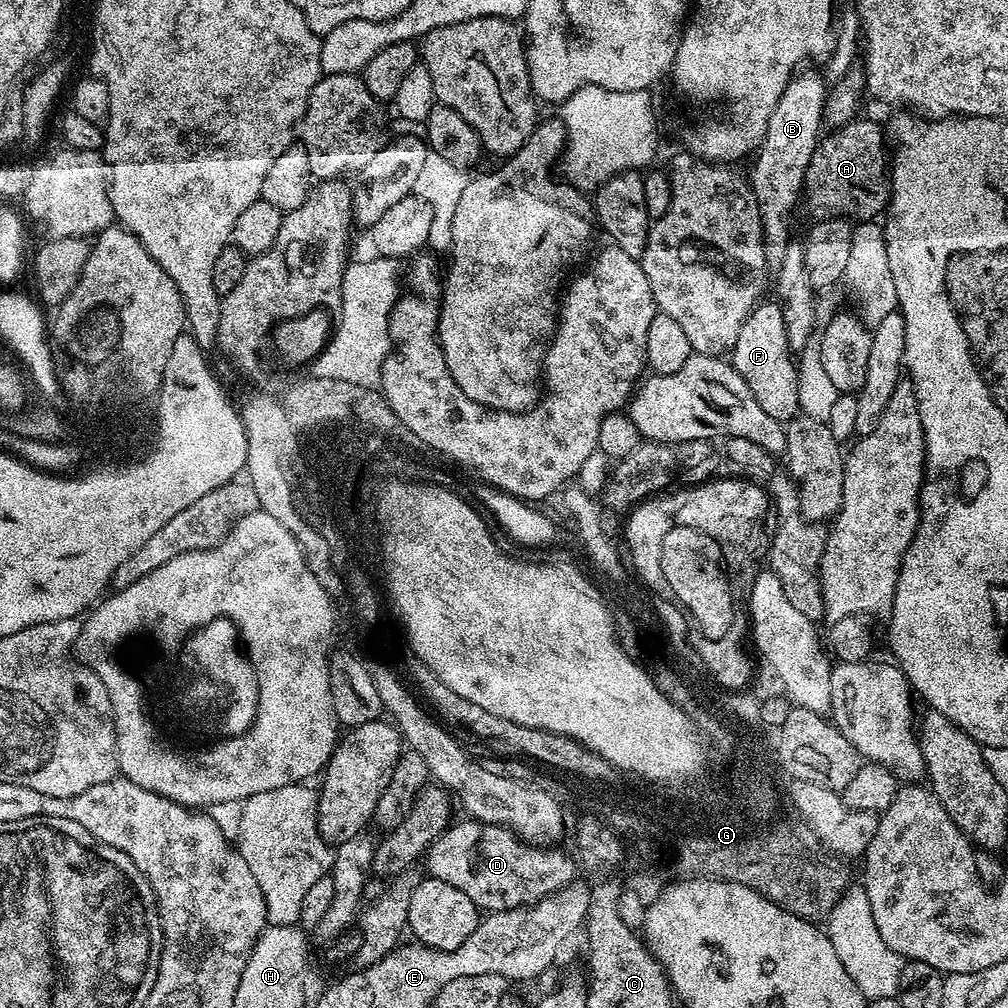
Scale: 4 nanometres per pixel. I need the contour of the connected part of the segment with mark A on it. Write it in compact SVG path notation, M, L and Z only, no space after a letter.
M857 118L821 139L804 175L802 189L803 203L808 203L813 221L847 218L852 222L872 222L887 209L889 199L890 152L881 125L879 128L872 120Z

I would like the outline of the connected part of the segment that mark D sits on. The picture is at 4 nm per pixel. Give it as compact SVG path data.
M463 818L444 829L426 849L426 872L433 880L450 882L485 913L525 908L577 879L576 864L560 846L537 846L498 824Z

